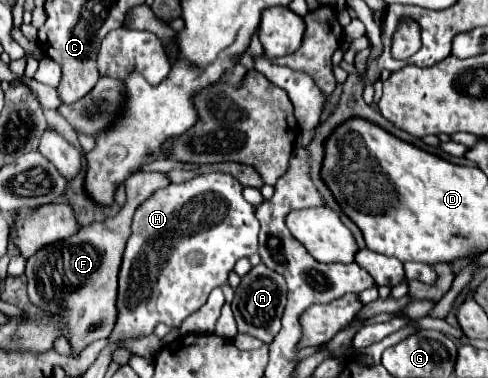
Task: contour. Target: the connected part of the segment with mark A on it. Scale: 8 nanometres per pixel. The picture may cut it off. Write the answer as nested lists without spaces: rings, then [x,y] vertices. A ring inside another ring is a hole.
[[[264,263],[252,267],[236,287],[236,295],[232,301],[232,311],[238,323],[238,331],[254,335],[264,343],[272,343],[280,331],[280,317],[286,307],[286,293],[288,289],[286,289],[284,275],[268,269]]]

